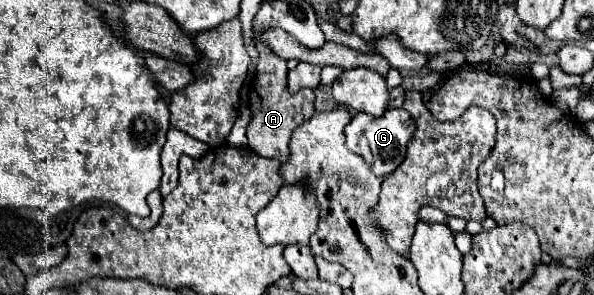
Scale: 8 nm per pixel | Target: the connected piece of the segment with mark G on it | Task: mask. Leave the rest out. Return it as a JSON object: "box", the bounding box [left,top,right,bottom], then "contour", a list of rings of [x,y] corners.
{"box":[345,109,415,177],"contour":[[[387,109],[381,117],[371,117],[367,113],[355,113],[353,119],[345,127],[347,149],[361,155],[365,163],[373,169],[377,177],[385,177],[393,173],[407,155],[407,145],[415,135],[415,121],[405,109]]]}

